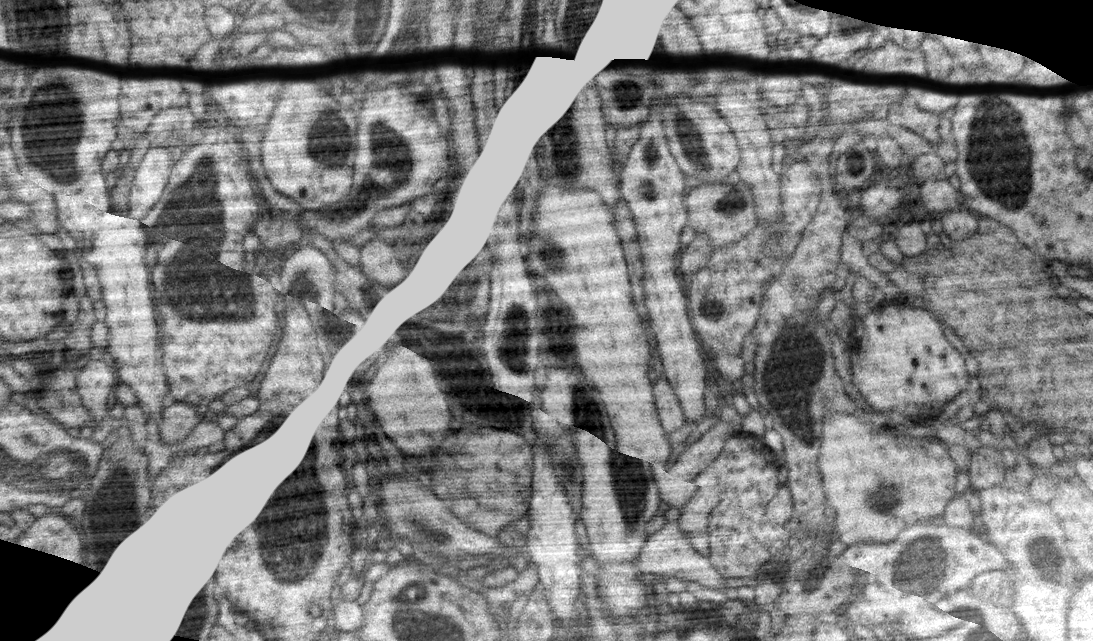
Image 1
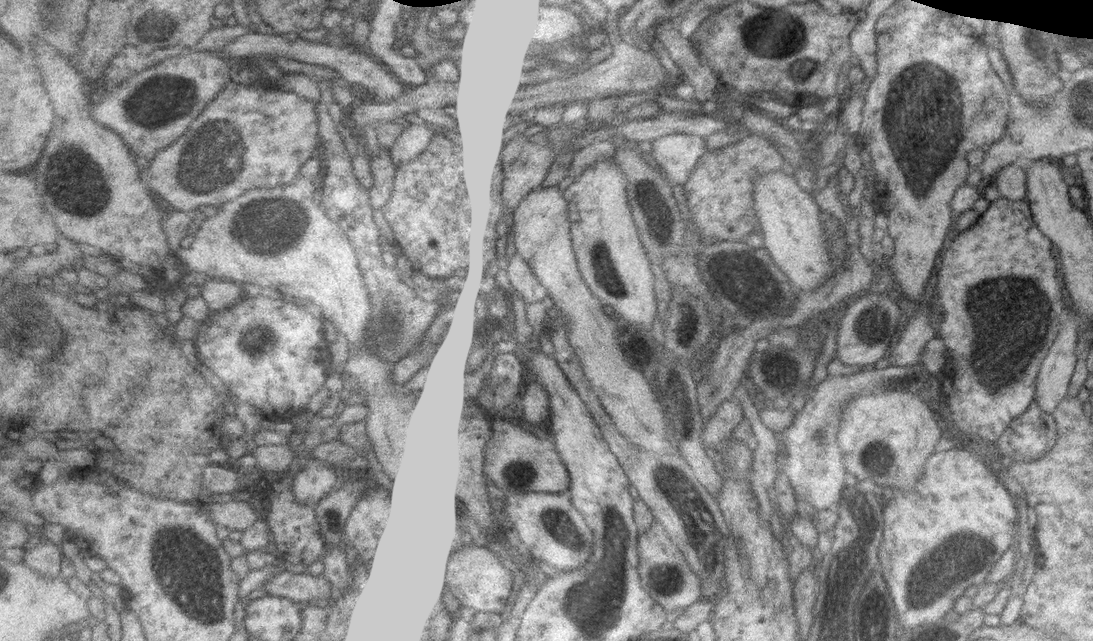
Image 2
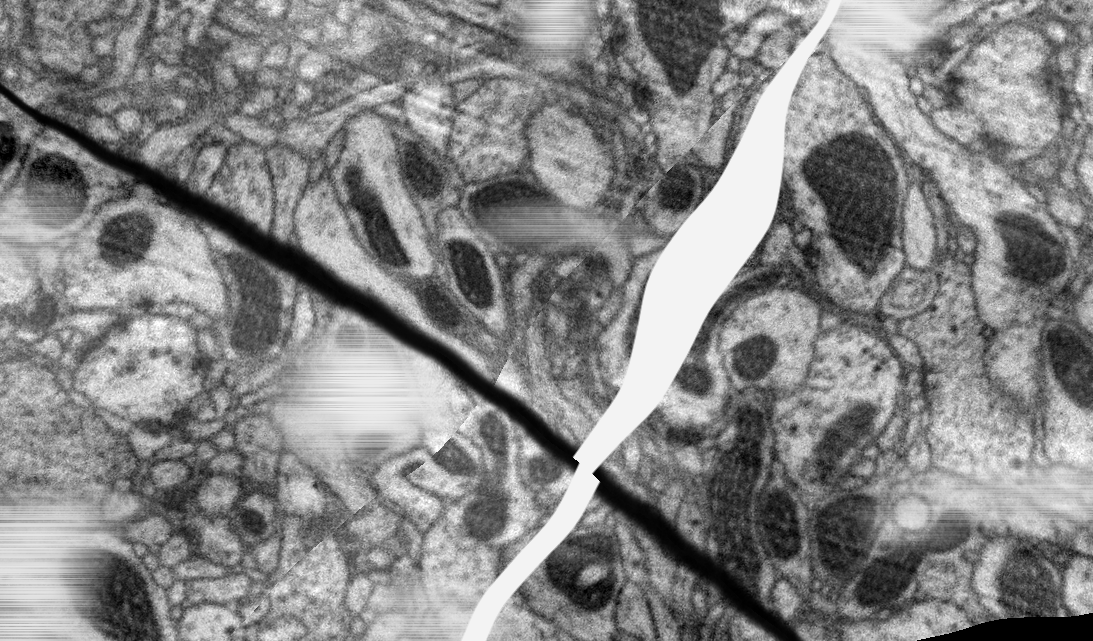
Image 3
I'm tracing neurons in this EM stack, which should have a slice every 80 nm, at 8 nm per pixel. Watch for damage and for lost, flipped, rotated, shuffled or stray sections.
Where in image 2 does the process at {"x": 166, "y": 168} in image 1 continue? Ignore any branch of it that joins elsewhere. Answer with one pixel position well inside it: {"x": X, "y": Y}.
{"x": 1060, "y": 362}

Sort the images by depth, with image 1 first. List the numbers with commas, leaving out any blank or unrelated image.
1, 3, 2

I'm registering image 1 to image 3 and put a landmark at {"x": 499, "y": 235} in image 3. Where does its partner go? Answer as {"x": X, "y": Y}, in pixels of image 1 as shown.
{"x": 469, "y": 356}

